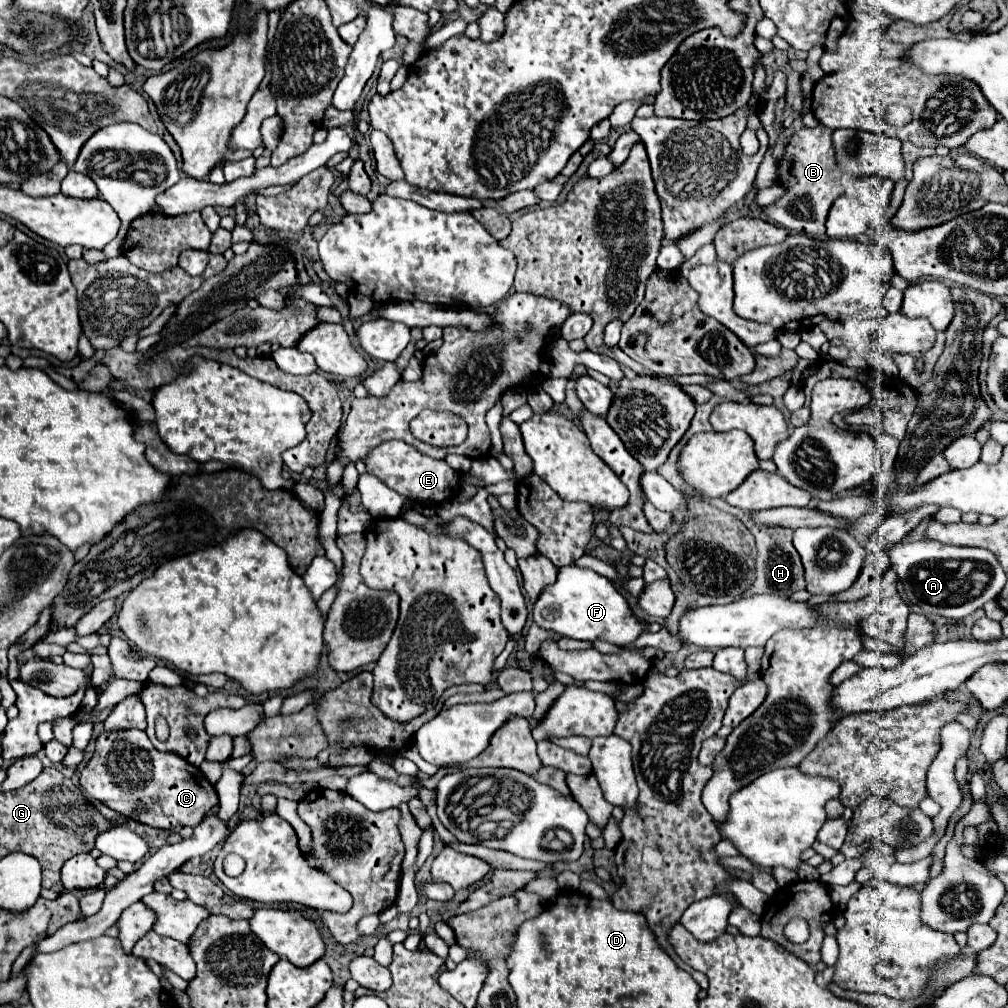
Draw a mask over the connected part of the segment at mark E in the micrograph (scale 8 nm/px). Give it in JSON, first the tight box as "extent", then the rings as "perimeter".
{"extent":[363,440,461,506],"perimeter":[[[401,440],[381,442],[379,446],[375,446],[365,456],[363,462],[367,466],[367,472],[377,476],[389,488],[393,488],[395,492],[399,492],[403,496],[409,496],[415,502],[429,504],[429,506],[439,506],[447,498],[453,498],[457,494],[457,488],[459,488],[459,482],[461,482],[461,474],[455,472],[447,462],[433,460],[425,454],[419,454],[417,450],[409,448]]]}

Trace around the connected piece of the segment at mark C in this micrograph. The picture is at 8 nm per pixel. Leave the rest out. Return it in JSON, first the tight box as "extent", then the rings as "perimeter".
{"extent":[81,730,219,830],"perimeter":[[[141,730],[103,732],[95,742],[97,748],[91,762],[81,772],[81,786],[105,806],[147,826],[163,830],[181,826],[195,828],[219,802],[213,784],[199,768],[189,766],[183,758],[155,748],[145,750],[145,742],[149,742],[149,738]]]}

